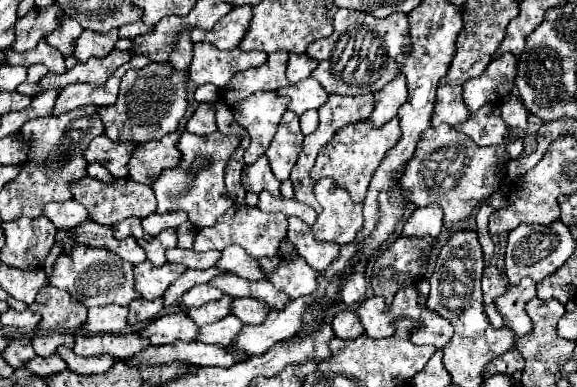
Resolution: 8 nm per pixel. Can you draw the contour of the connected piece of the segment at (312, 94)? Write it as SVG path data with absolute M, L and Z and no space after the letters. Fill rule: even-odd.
M312 77L304 79L304 81L296 83L296 85L288 85L288 87L280 89L278 93L290 97L288 109L294 111L294 113L298 113L298 115L302 115L308 109L318 109L320 105L324 105L328 101L328 93Z

